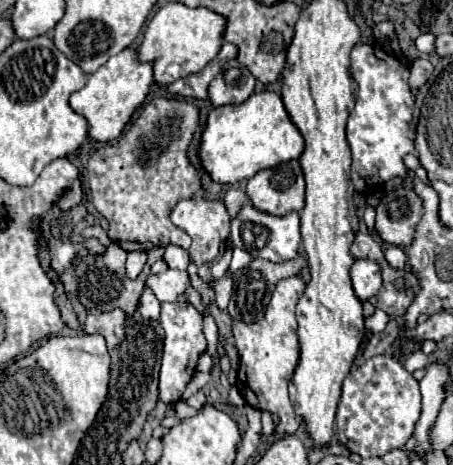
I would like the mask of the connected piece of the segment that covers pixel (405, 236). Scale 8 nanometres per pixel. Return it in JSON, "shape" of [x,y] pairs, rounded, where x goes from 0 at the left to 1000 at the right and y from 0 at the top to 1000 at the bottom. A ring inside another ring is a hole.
{"shape":[[[879,404],[830,447],[830,495],[850,523],[901,533],[936,456],[932,426],[909,404]]]}

